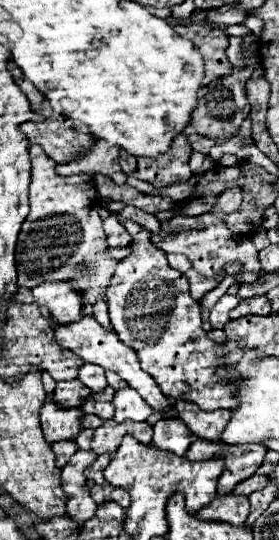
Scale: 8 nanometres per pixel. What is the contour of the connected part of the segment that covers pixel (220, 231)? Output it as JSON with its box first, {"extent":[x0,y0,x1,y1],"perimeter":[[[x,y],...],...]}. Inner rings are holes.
{"extent":[151,188,259,278],"perimeter":[[[229,188],[225,190],[221,196],[217,196],[217,208],[209,214],[201,214],[201,216],[183,216],[183,214],[175,214],[171,216],[167,222],[161,224],[161,232],[151,234],[151,242],[163,250],[165,254],[185,254],[193,268],[201,274],[205,274],[207,278],[217,276],[219,272],[223,272],[223,266],[227,262],[243,262],[243,270],[253,270],[259,272],[259,250],[255,248],[255,244],[251,242],[251,238],[247,236],[237,236],[233,234],[223,218],[235,210],[239,210],[241,206],[241,188]]]}

